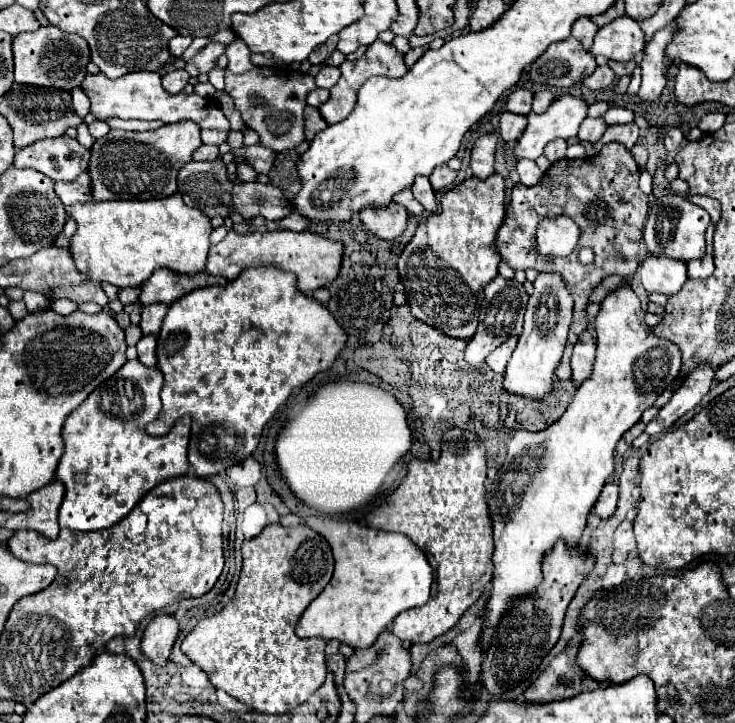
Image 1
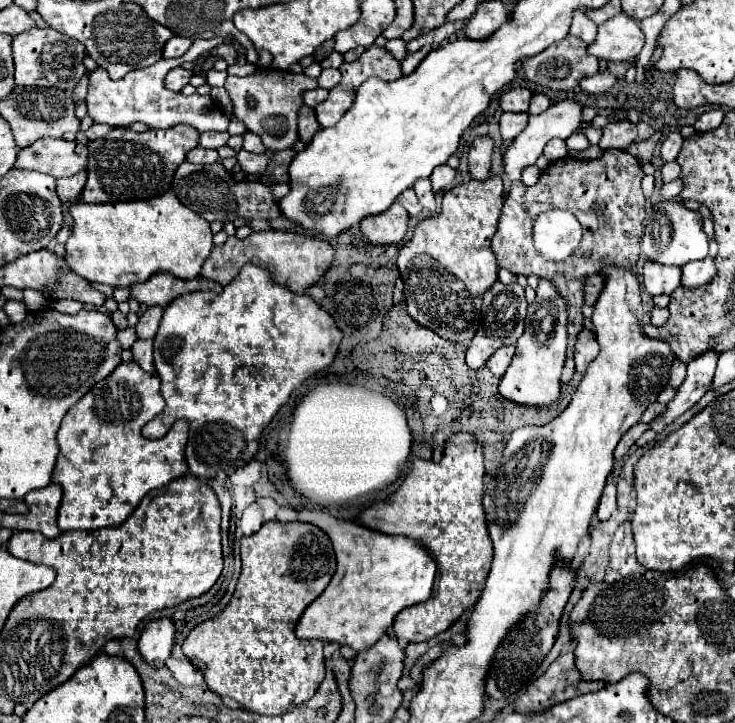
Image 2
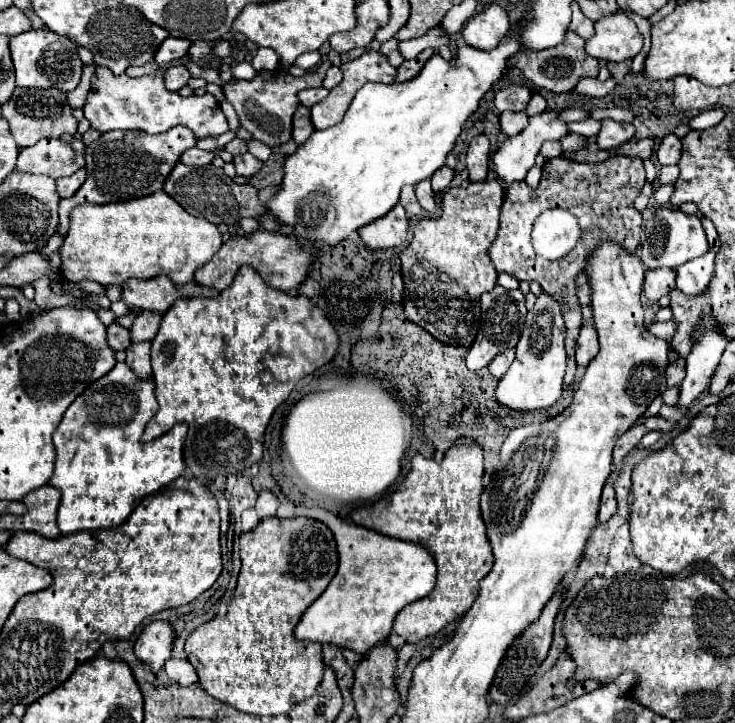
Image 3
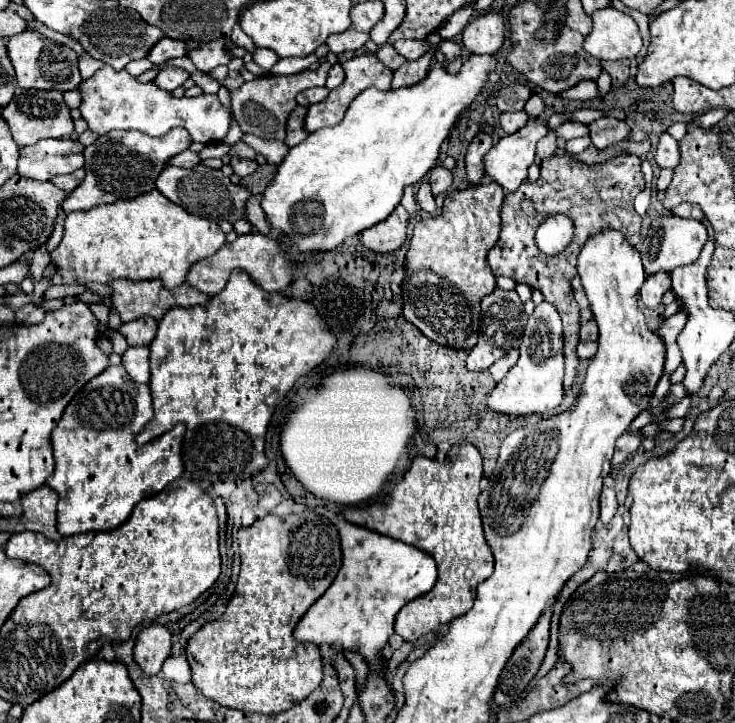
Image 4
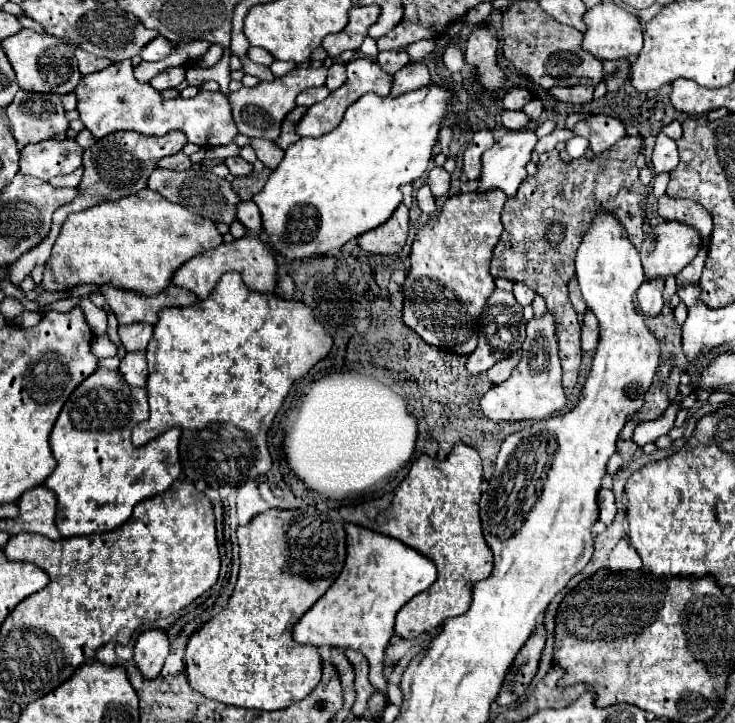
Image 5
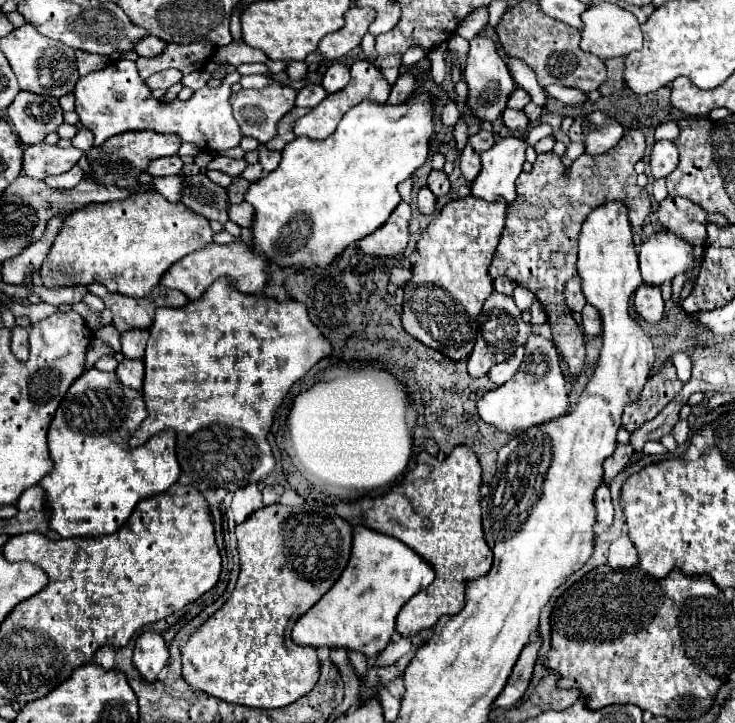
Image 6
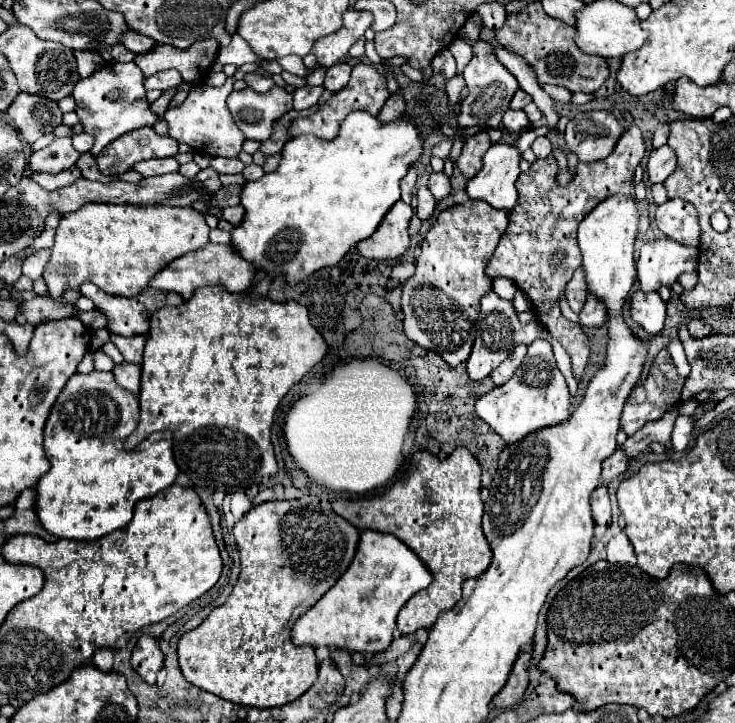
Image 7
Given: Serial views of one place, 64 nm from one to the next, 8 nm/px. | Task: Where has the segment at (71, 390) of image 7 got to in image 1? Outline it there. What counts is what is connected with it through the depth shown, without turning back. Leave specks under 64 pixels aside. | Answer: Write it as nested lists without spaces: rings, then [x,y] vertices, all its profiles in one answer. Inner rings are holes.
[[[128,360],[112,380],[100,384],[68,416],[62,434],[66,450],[56,470],[56,478],[66,486],[58,516],[60,528],[84,532],[110,528],[128,516],[154,486],[188,472],[190,416],[178,420],[166,436],[148,436],[144,430],[162,410],[162,382],[164,376],[158,368],[148,368],[140,360]]]

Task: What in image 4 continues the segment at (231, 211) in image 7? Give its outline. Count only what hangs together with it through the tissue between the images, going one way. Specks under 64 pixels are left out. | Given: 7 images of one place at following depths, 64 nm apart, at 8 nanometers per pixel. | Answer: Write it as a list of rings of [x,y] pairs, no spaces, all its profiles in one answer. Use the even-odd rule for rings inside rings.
[[[256,194],[256,196],[252,196],[252,200],[248,202],[246,220],[248,220],[248,222],[254,226],[254,230],[256,230],[256,232],[262,232],[262,234],[270,234],[270,232],[272,232],[272,226],[270,226],[268,218],[266,218],[266,214],[264,214],[262,206],[260,206],[262,197],[262,194]]]

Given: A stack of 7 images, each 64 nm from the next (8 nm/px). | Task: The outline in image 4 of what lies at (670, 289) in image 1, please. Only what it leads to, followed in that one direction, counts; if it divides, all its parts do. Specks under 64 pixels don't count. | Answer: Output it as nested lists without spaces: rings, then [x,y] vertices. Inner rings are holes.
[[[656,272],[650,274],[640,288],[640,300],[646,308],[656,308],[662,302],[662,296],[672,288],[670,272]]]

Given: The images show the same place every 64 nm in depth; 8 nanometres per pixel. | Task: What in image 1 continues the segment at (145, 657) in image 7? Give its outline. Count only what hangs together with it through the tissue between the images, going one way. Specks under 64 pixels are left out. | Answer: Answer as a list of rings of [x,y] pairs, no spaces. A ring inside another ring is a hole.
[[[158,614],[152,618],[142,636],[142,652],[158,666],[164,666],[170,658],[172,646],[178,636],[178,620],[170,614]]]

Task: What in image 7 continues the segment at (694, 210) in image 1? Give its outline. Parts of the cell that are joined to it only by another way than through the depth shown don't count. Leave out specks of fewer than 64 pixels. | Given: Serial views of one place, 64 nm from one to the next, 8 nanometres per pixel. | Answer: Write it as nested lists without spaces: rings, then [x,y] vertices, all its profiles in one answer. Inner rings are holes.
[[[656,238],[640,248],[636,268],[640,288],[652,292],[660,286],[672,286],[682,272],[696,272],[698,250],[672,238]]]

